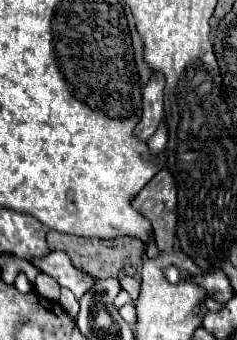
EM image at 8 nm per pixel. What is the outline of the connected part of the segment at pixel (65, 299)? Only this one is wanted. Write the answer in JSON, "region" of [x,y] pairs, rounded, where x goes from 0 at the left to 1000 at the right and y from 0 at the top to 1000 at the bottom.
{"region":[[[257,844],[257,868],[245,888],[304,938],[325,932],[333,885],[287,847]]]}

